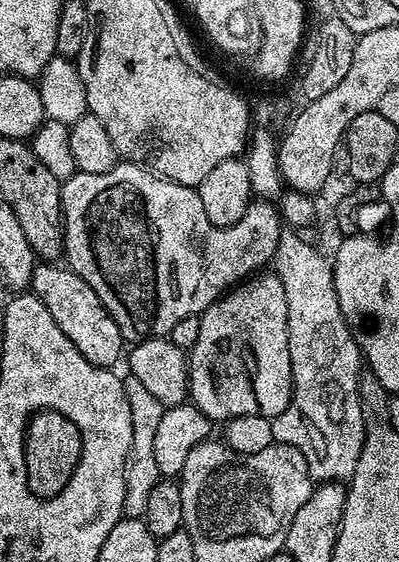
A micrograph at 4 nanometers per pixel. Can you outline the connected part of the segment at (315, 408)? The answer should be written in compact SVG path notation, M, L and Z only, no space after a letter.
M290 227L284 228L277 243L273 272L285 287L291 402L271 426L278 444L297 447L305 455L312 482L343 483L353 475L365 439L359 398L361 350L345 315L341 315L335 270L323 252L298 239L298 232Z

